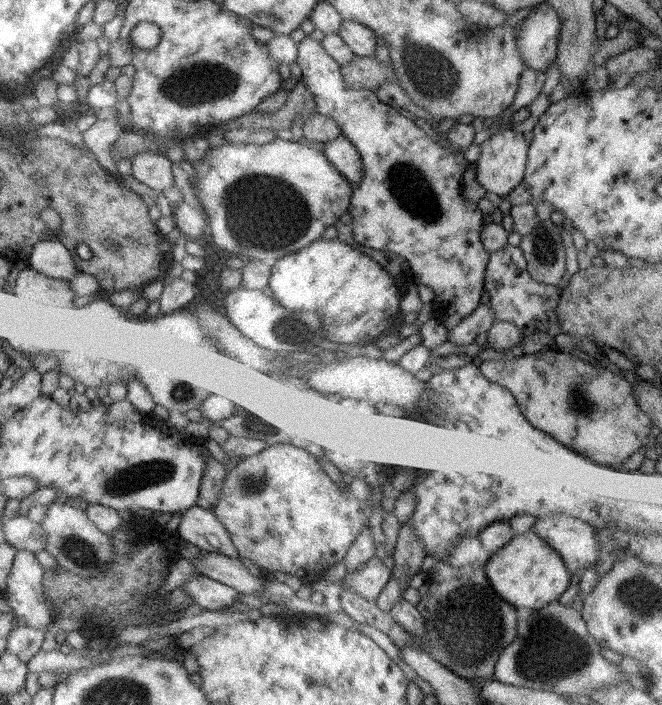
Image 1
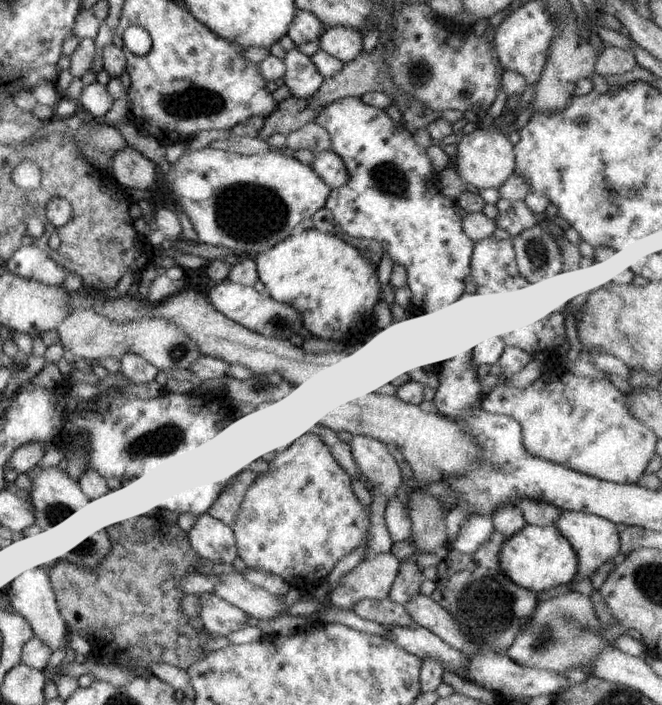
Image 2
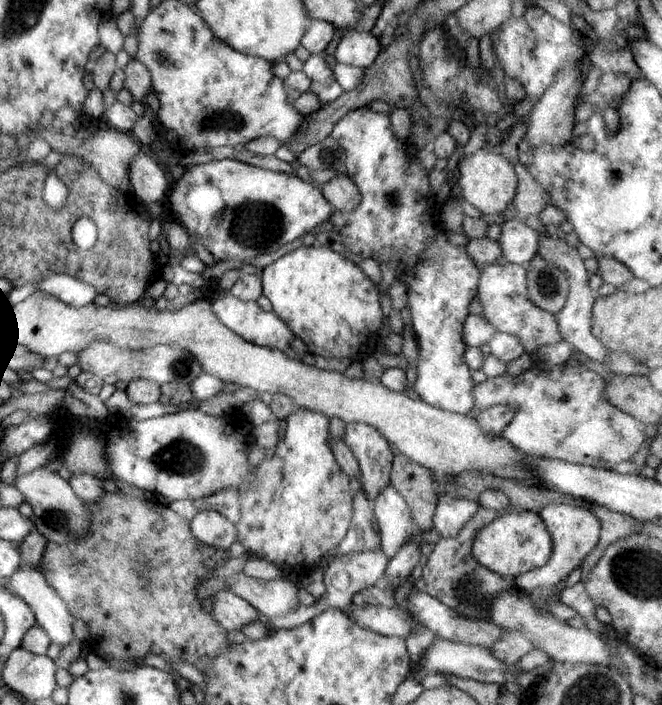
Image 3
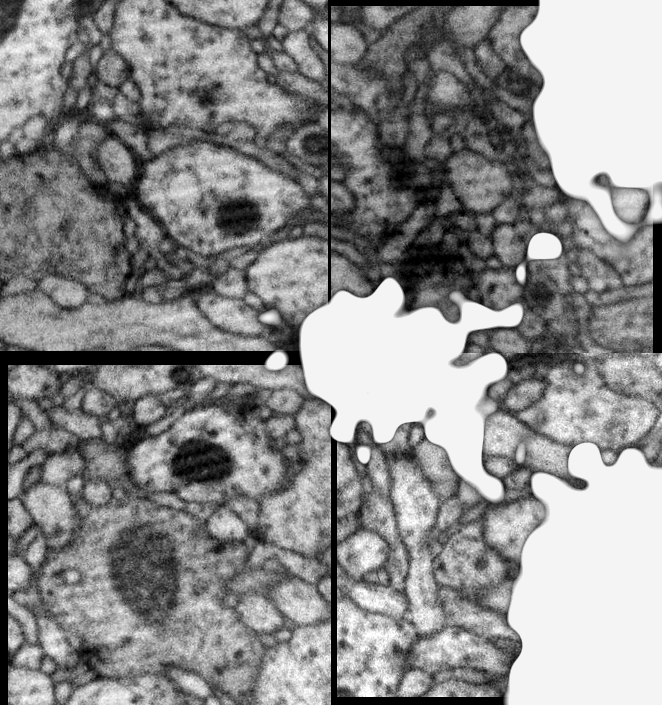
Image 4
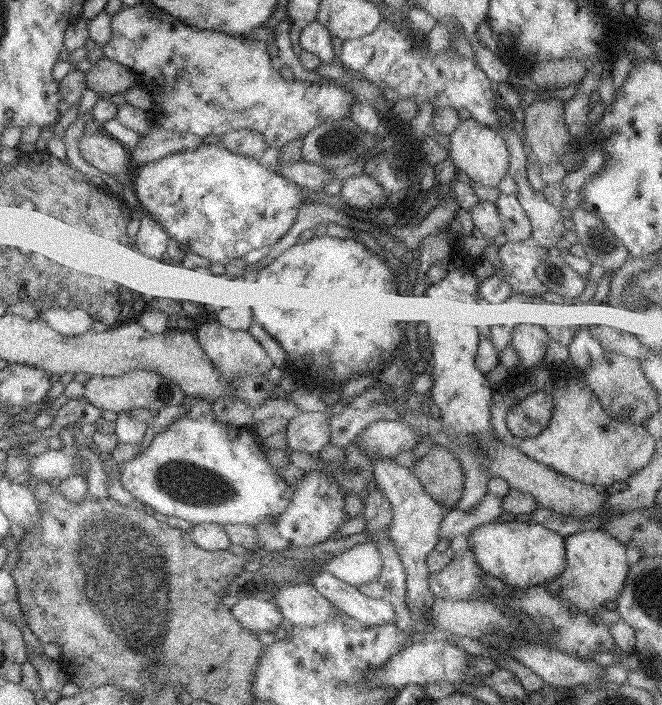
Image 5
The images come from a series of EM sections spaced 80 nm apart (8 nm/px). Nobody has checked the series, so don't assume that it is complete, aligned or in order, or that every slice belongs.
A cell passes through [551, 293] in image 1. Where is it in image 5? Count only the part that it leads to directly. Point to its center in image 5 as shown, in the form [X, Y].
[520, 261]

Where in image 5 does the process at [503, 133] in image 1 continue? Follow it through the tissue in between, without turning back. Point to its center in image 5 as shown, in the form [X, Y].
[483, 154]

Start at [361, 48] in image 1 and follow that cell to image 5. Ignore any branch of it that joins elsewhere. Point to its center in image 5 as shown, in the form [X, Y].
[351, 18]

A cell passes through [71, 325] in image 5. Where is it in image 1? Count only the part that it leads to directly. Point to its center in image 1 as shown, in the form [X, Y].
[52, 258]

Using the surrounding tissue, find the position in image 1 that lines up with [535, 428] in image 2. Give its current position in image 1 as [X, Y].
[531, 402]

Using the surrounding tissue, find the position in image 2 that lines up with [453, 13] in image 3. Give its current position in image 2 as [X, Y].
[445, 4]

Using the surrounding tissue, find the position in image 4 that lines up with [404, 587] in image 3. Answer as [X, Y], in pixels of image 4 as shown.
[417, 576]

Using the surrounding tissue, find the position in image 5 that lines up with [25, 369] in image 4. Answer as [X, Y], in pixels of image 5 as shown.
[7, 374]

